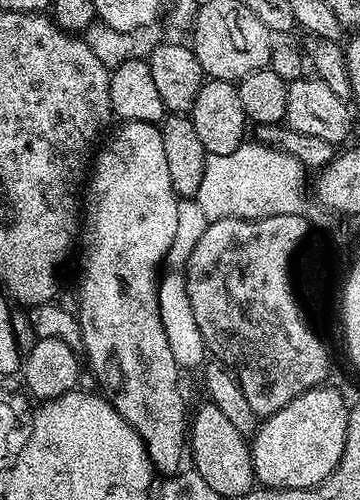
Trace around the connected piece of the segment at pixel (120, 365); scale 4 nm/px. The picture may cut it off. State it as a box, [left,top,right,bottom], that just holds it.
[78,122,190,476]

